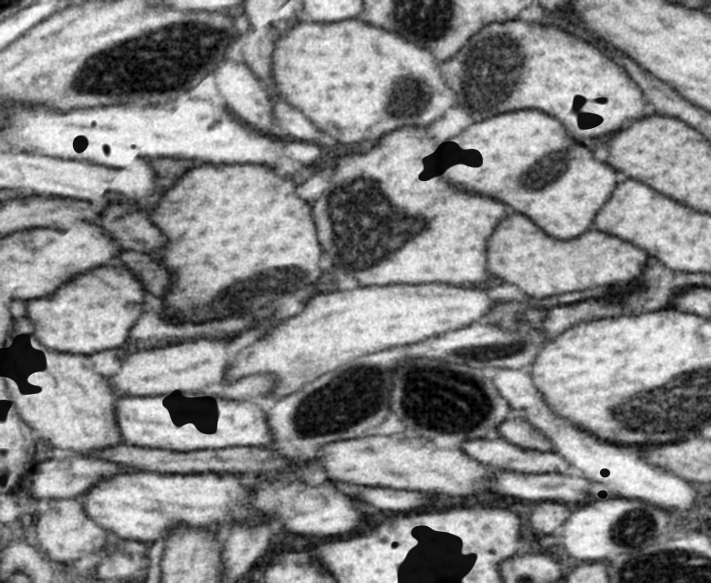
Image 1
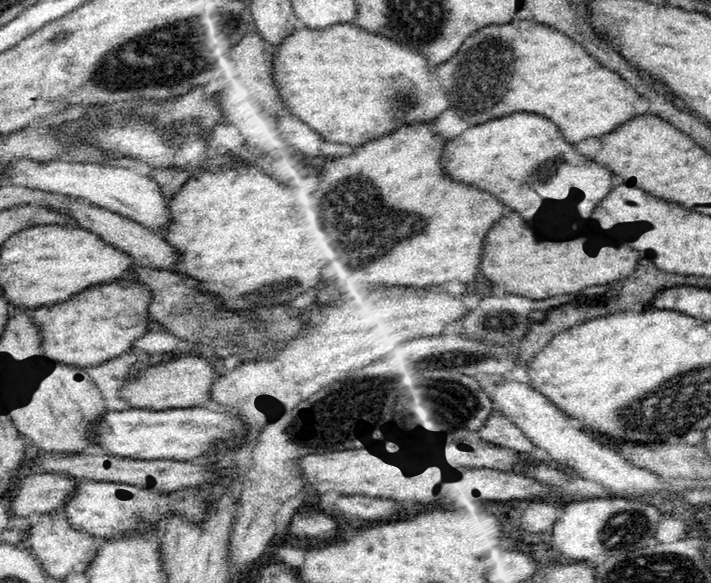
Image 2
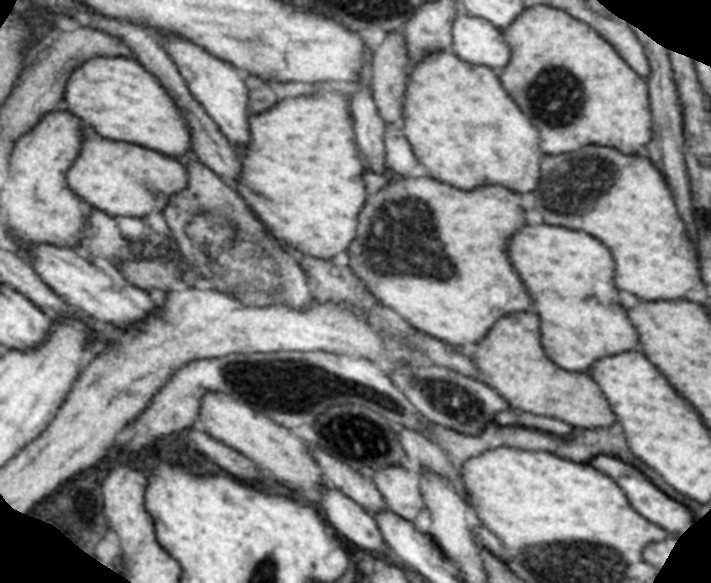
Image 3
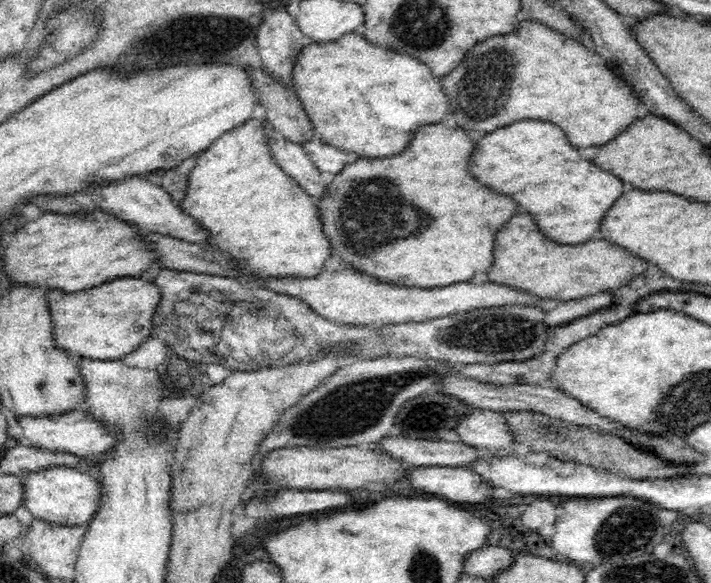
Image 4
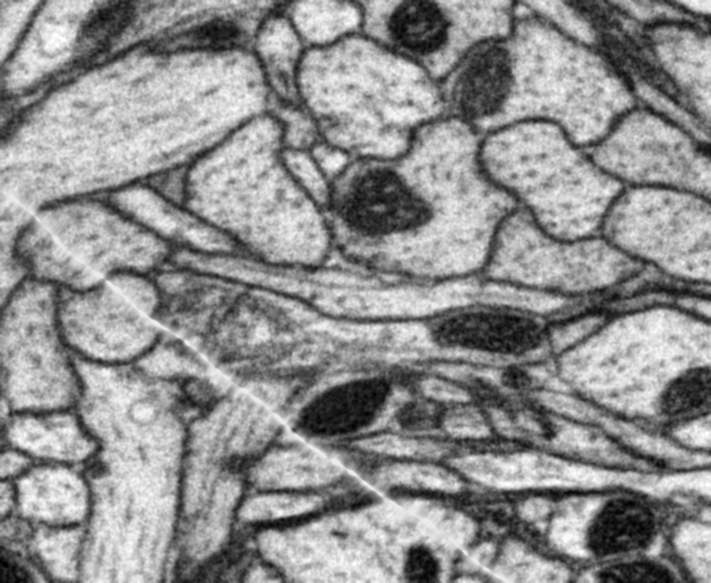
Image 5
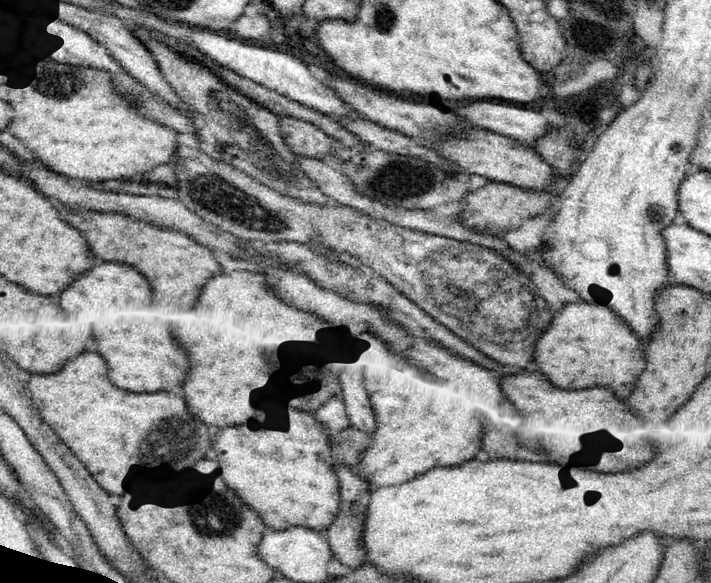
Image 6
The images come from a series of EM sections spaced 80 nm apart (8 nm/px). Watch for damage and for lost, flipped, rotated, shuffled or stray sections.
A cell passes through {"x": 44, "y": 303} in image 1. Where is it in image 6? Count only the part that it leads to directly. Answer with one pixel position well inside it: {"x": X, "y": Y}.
{"x": 587, "y": 343}

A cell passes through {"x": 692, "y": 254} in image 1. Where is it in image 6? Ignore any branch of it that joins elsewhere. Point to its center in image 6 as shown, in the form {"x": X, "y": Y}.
{"x": 0, "y": 215}

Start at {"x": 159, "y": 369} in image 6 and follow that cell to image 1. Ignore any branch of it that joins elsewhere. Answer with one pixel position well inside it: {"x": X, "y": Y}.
{"x": 527, "y": 158}

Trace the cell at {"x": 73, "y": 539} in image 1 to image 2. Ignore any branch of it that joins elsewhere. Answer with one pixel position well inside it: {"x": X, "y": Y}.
{"x": 60, "y": 550}

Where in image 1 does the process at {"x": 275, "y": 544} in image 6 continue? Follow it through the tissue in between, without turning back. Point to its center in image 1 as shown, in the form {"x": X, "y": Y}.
{"x": 330, "y": 2}

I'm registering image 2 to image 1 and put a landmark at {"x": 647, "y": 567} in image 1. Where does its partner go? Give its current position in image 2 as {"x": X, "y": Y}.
{"x": 639, "y": 569}

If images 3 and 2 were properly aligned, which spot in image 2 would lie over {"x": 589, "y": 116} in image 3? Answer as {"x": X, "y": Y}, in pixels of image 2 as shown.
{"x": 456, "y": 13}

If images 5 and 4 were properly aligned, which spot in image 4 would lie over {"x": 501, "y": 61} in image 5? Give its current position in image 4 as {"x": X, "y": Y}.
{"x": 504, "y": 63}

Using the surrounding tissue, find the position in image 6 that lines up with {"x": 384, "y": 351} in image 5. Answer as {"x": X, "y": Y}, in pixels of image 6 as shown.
{"x": 342, "y": 222}

